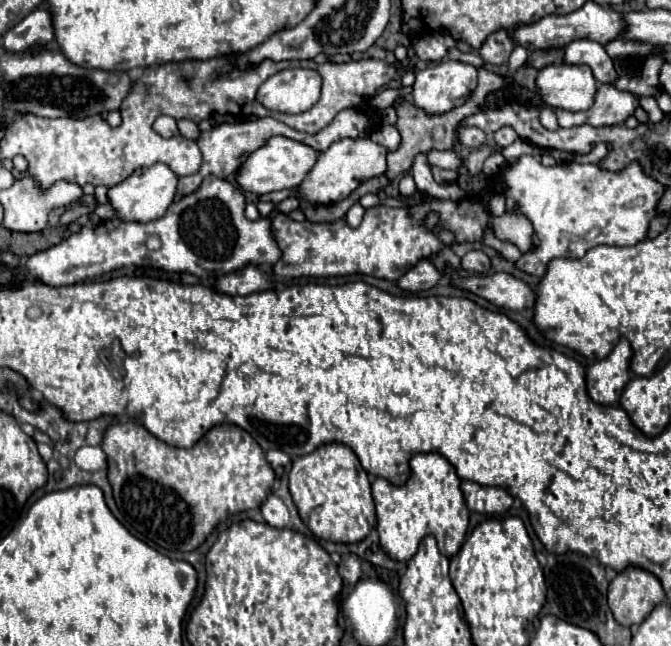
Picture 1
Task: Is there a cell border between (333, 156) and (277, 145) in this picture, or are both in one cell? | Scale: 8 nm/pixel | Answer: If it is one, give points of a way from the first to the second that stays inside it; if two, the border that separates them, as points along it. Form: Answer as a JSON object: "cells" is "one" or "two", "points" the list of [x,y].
{"cells":"two","points":[[297,188],[297,186],[299,186],[299,184],[303,182],[304,177],[307,175],[307,172],[311,170],[312,165],[315,165],[318,153]]}

